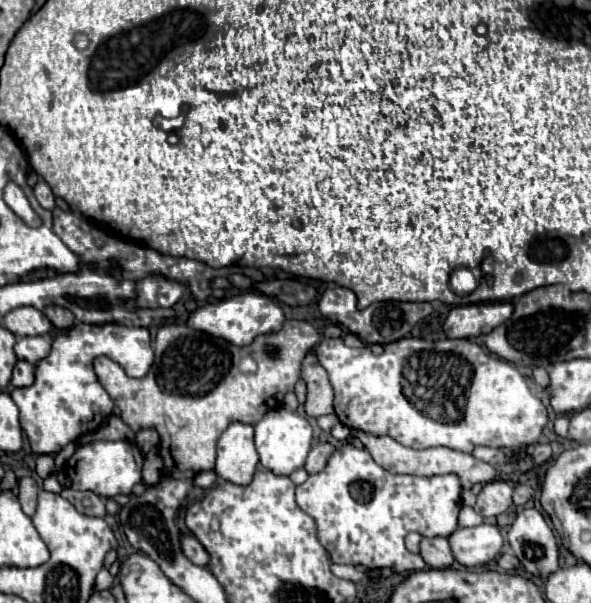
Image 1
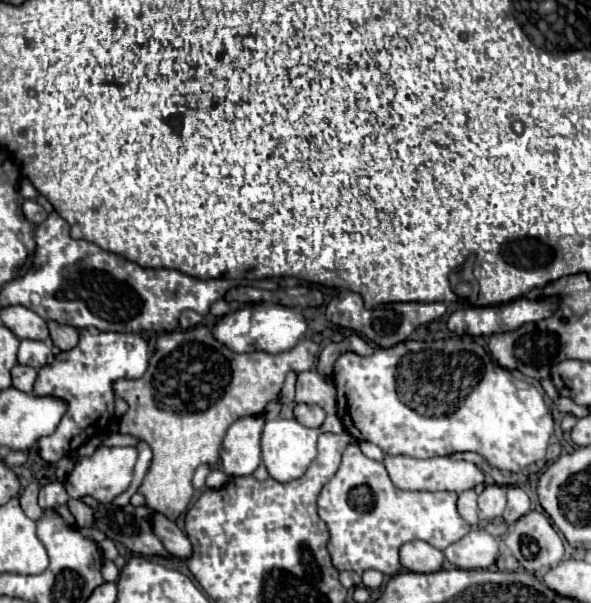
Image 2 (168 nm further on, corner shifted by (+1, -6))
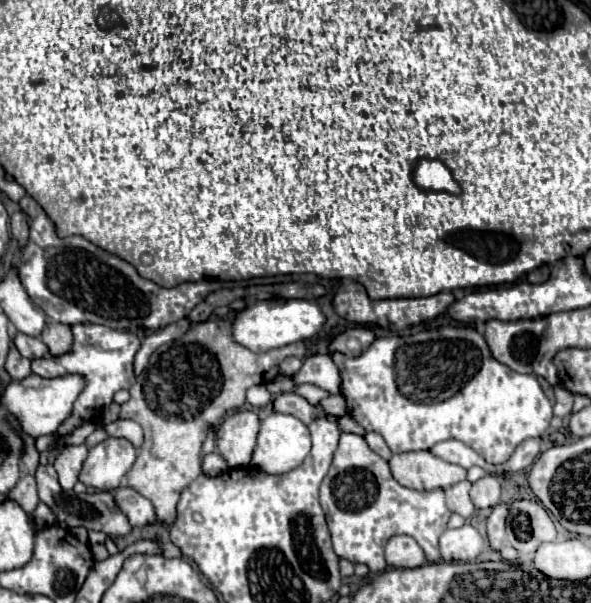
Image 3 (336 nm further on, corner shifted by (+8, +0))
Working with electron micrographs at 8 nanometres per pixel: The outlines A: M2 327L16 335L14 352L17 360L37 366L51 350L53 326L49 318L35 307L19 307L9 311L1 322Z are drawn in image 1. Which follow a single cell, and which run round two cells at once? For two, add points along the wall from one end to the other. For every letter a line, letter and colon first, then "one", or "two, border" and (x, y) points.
A: two, border (48, 335), (25, 335), (16, 338)

